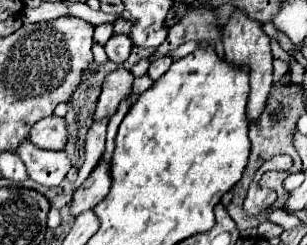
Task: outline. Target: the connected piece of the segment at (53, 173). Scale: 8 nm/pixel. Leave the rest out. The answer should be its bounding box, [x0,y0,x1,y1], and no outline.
[16,140,70,186]

